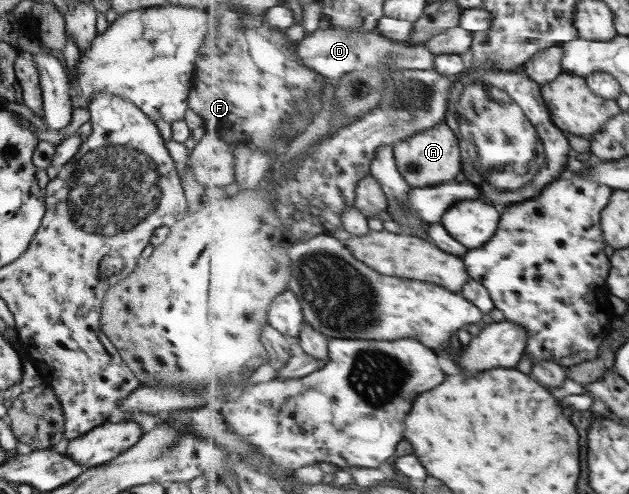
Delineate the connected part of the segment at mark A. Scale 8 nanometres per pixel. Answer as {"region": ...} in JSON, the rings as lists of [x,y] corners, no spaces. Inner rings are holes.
{"region":[[[447,123],[420,131],[417,135],[397,143],[393,148],[399,171],[413,188],[438,186],[453,181],[461,173],[459,141]]]}

